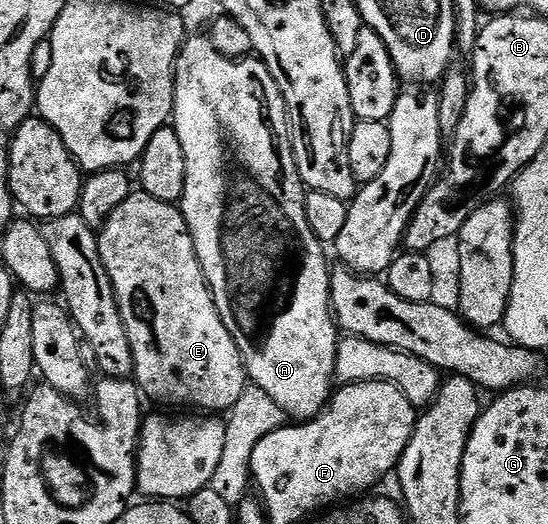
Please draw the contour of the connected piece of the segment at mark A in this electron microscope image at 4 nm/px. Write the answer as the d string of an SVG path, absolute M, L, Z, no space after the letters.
M203 36L203 38L188 37L184 41L183 47L179 50L179 59L175 61L175 108L173 111L173 125L177 132L177 140L181 140L181 148L185 151L185 188L183 189L183 197L181 199L181 209L183 212L183 219L187 221L187 227L191 233L191 239L195 245L195 251L199 257L199 263L203 269L203 274L207 278L207 283L211 289L211 294L215 297L217 304L217 312L221 316L221 320L225 324L225 328L229 328L229 332L233 336L233 340L237 344L237 348L241 352L241 360L243 361L244 368L247 369L247 377L257 388L261 388L261 392L272 398L273 404L277 404L277 408L281 408L284 415L291 420L306 420L309 418L316 418L322 414L327 403L331 401L333 393L333 379L335 378L335 361L337 360L337 352L339 351L339 339L341 331L335 321L335 315L331 308L331 271L332 267L327 266L327 254L325 251L324 243L317 240L317 236L313 236L313 228L309 228L309 220L305 216L305 200L307 194L299 169L295 163L293 156L293 148L291 147L291 119L287 116L287 105L283 99L283 94L277 88L277 84L273 80L273 76L269 72L269 68L258 57L248 56L246 58L227 58L215 45L211 43L210 37Z

